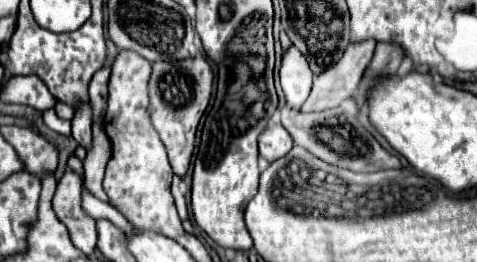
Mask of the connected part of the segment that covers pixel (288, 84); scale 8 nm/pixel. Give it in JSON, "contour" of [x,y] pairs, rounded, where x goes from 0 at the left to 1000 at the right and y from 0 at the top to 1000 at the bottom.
{"contour":[[[614,172],[602,195],[593,195],[585,302],[589,302],[589,332],[597,347],[597,370],[602,370],[602,401],[631,416],[631,401],[639,393],[639,378],[652,347],[656,279],[648,263],[639,210]]]}

